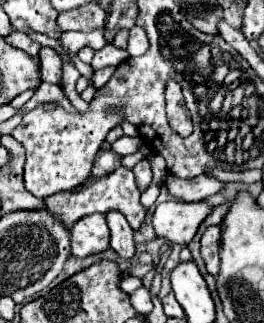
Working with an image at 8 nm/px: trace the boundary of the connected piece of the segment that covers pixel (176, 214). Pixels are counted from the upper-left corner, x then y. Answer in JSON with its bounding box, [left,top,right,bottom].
[154,202,214,246]

